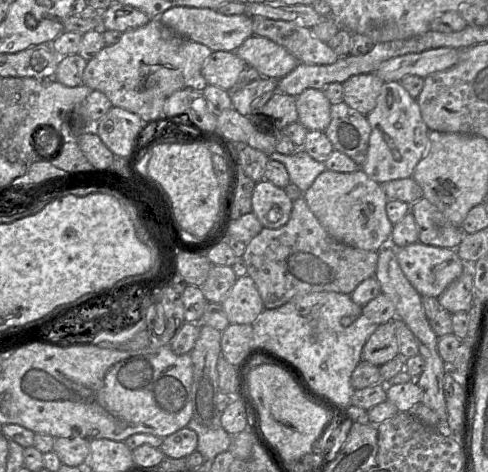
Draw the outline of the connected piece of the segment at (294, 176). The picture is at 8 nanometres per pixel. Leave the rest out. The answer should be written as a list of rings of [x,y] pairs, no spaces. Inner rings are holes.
[[[298,149],[293,155],[273,152],[269,159],[281,162],[287,169],[290,183],[303,193],[311,187],[317,176],[326,170],[324,162],[313,159],[304,149]]]

